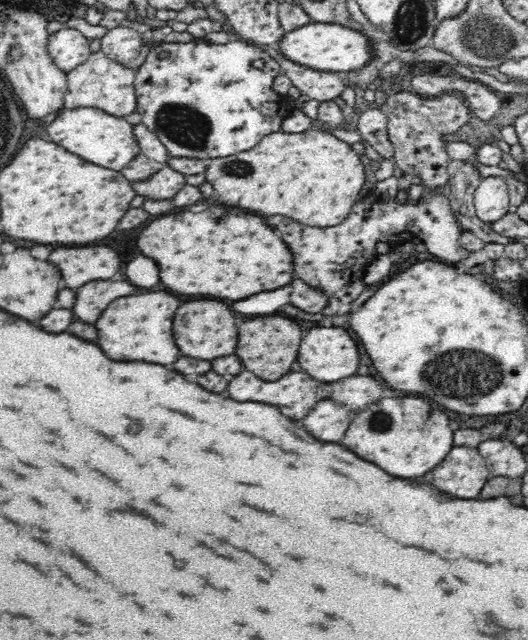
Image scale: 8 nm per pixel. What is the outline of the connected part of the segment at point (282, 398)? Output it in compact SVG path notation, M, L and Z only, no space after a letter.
M242 371L240 375L236 375L230 385L228 385L228 395L236 401L262 401L262 403L270 403L276 405L286 417L290 419L304 419L306 413L314 407L314 403L318 393L318 381L314 381L308 373L298 371L298 373L288 373L278 381L262 381L258 379L254 373L250 371Z

